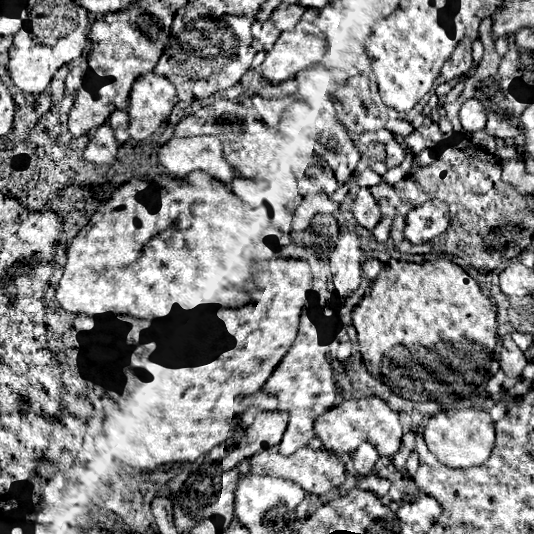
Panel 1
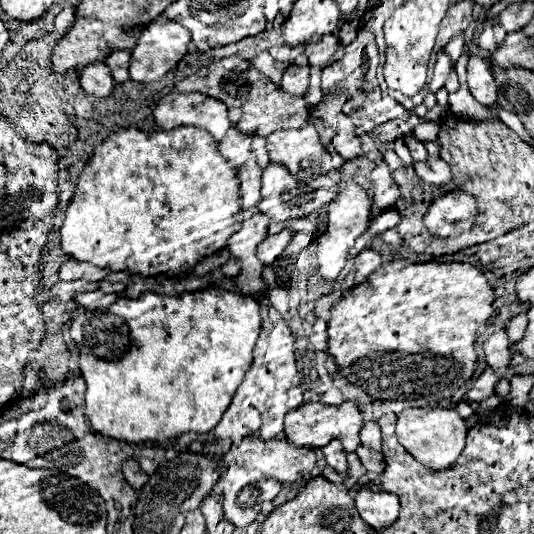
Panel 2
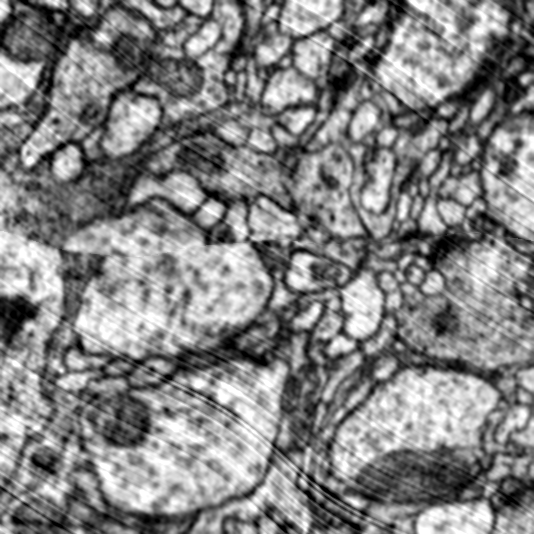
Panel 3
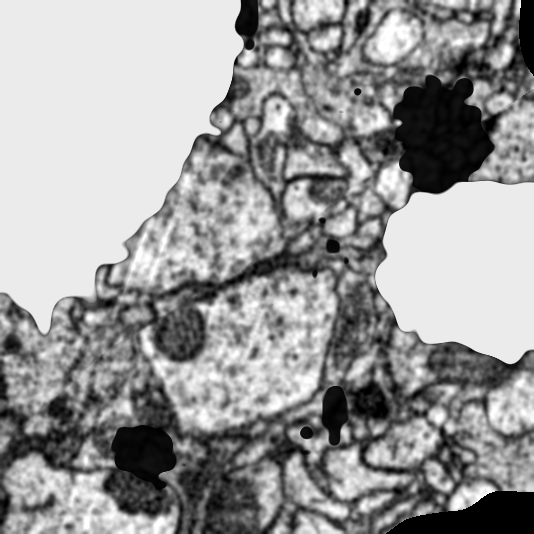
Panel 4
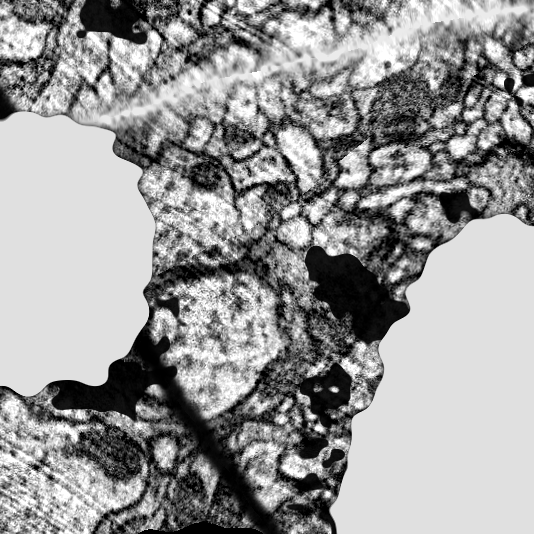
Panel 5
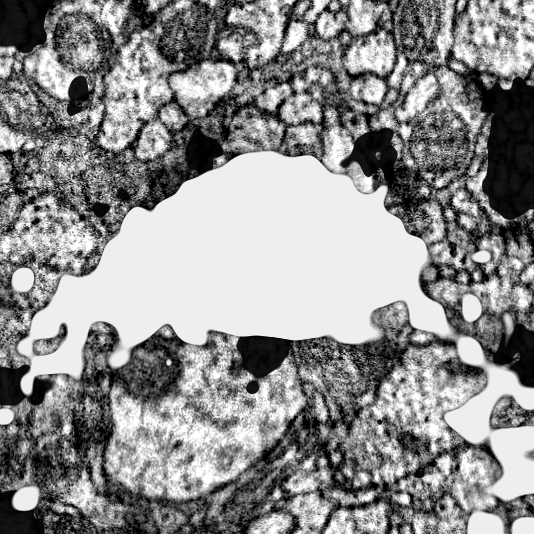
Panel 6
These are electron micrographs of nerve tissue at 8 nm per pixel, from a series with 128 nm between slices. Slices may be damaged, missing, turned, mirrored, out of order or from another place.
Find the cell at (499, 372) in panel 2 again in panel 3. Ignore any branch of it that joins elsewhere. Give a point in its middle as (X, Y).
(517, 417)

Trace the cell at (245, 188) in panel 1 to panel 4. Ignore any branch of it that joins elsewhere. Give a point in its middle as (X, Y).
(236, 140)

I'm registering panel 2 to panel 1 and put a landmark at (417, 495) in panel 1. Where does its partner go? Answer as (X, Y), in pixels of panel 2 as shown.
(382, 487)

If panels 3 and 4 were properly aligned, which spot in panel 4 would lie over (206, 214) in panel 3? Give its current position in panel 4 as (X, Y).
(246, 142)

